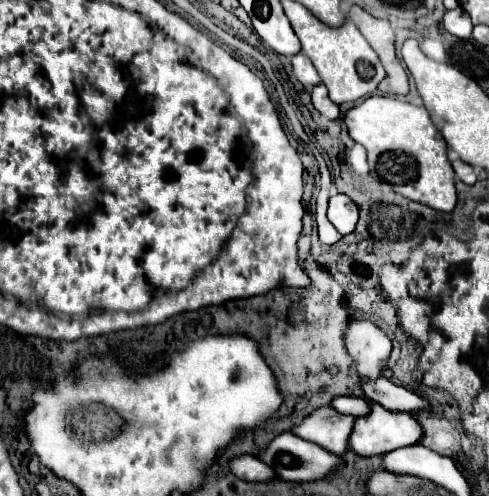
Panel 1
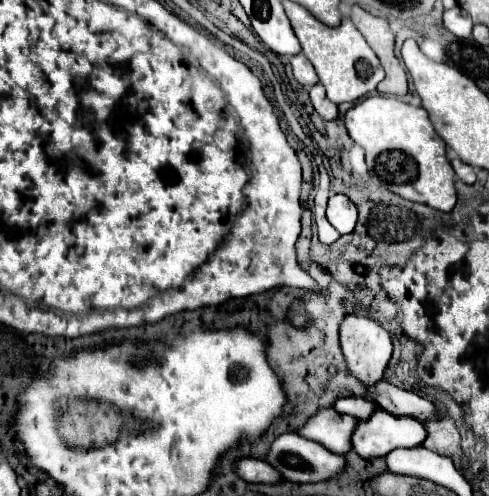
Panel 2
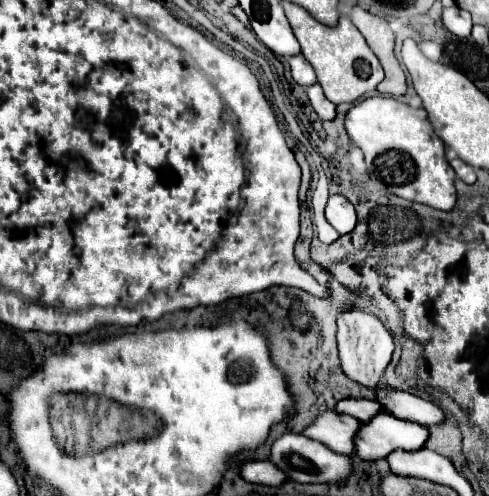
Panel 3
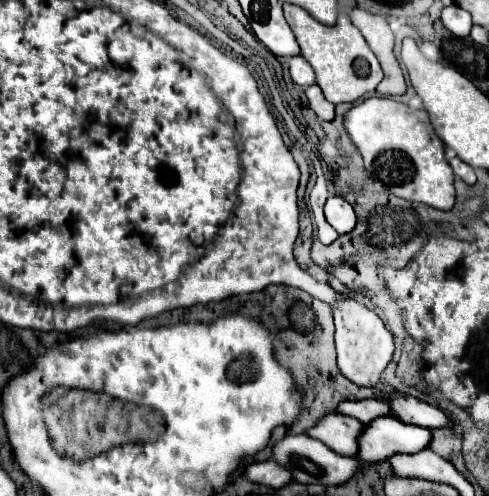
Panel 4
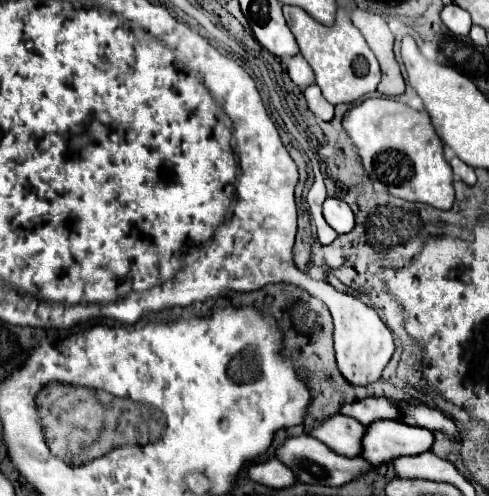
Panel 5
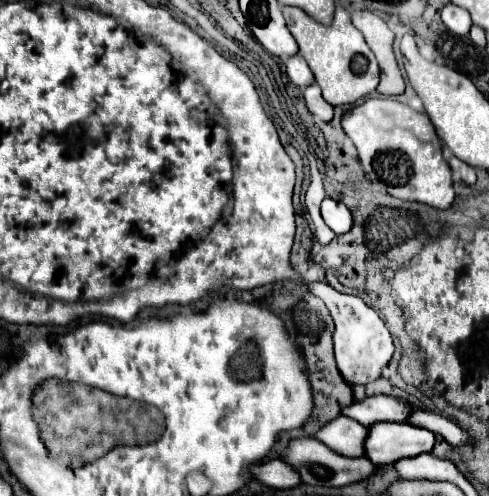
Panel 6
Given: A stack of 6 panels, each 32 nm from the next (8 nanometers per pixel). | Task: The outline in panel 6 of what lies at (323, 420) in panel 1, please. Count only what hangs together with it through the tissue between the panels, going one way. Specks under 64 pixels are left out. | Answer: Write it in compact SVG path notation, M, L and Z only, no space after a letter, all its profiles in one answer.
M338 416L336 420L328 422L322 430L318 430L316 438L324 442L330 450L344 454L348 458L364 456L364 438L368 436L368 428L358 424L352 418Z

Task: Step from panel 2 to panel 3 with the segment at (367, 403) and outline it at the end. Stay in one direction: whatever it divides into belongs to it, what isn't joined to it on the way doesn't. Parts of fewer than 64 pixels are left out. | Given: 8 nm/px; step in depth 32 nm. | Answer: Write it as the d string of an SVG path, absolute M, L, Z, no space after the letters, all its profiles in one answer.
M348 398L348 400L340 400L336 404L336 412L354 416L360 422L366 424L368 420L372 420L372 416L376 416L380 412L386 412L386 408L382 404L376 404L376 400L362 400L362 398L354 400L354 398Z

